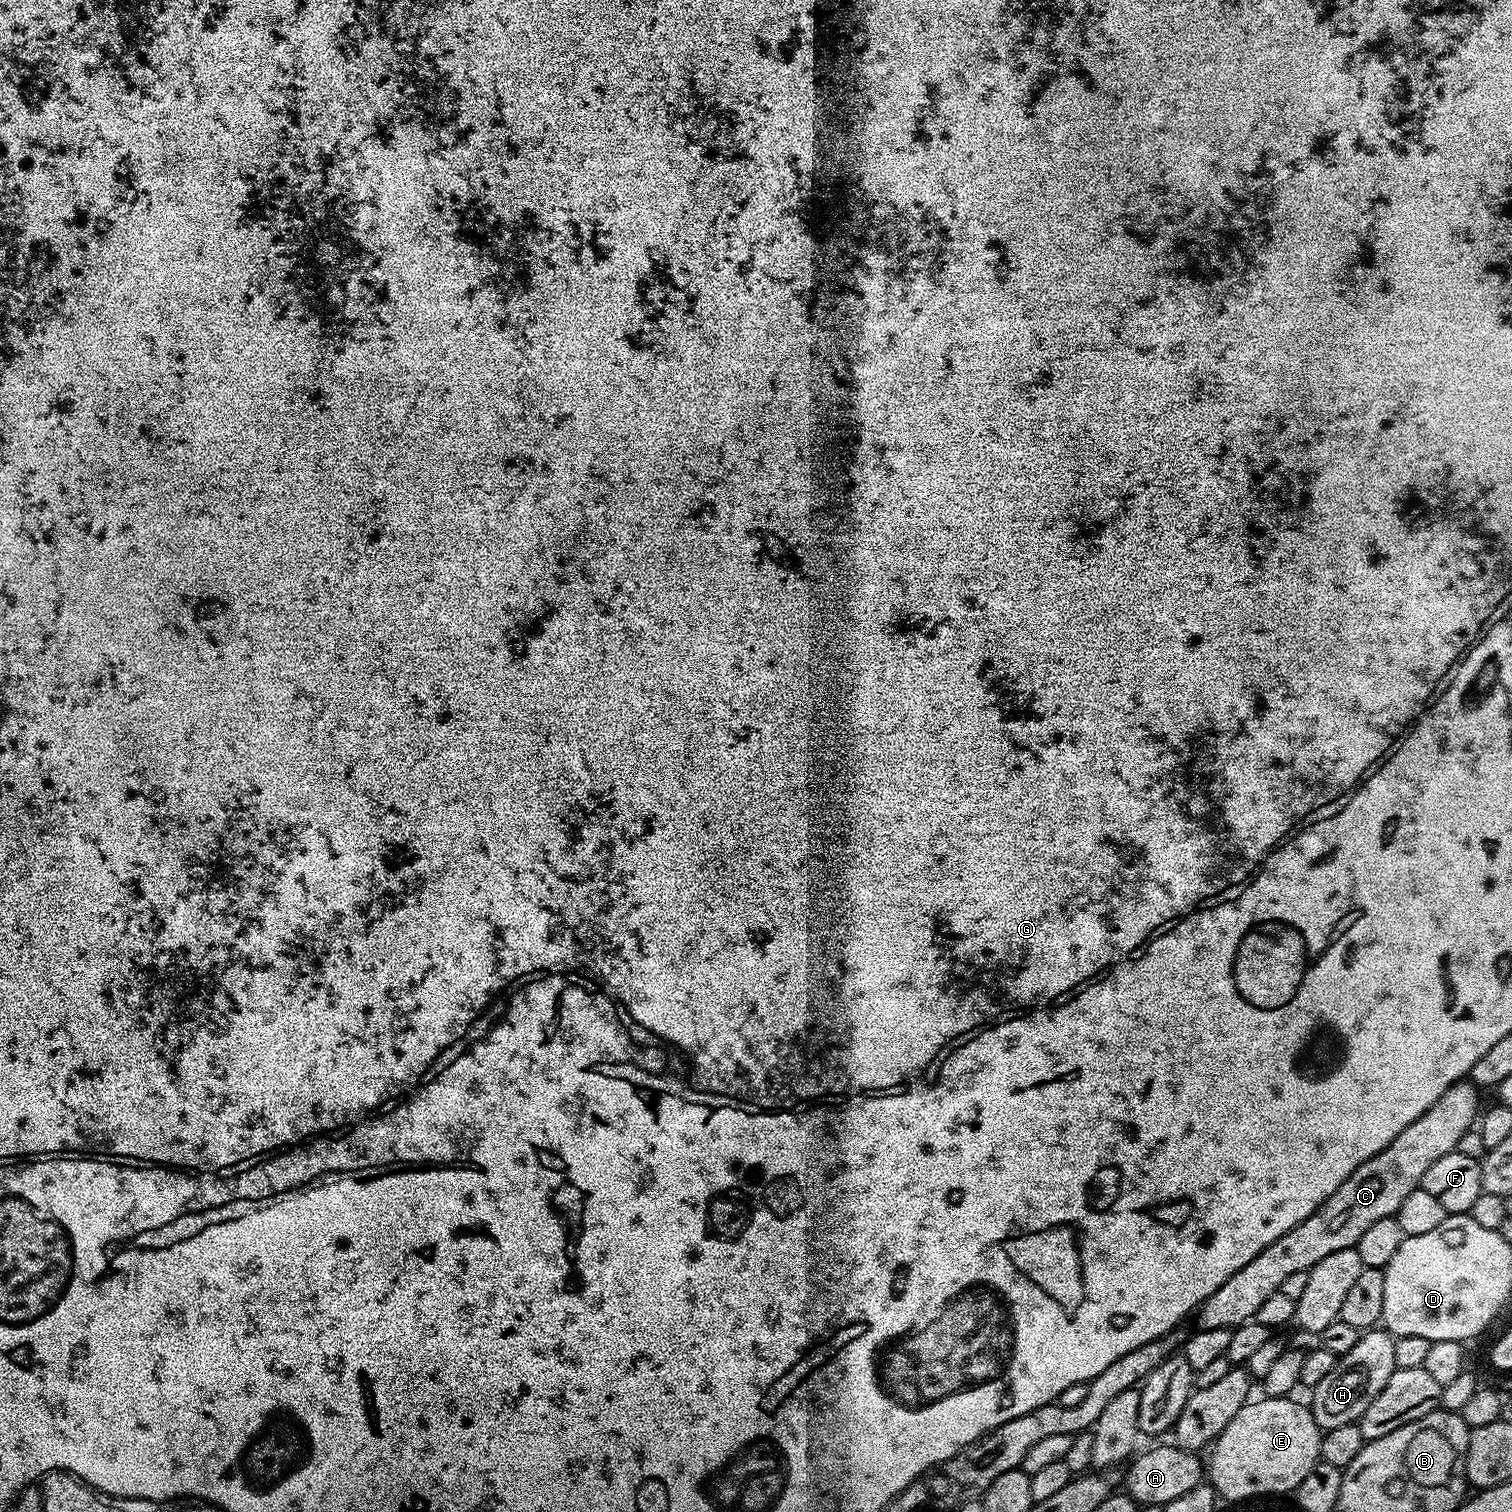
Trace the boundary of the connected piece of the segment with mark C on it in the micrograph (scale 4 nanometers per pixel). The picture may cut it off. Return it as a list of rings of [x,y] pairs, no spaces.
[[[1465,1078],[1450,1086],[1450,1090],[1446,1090],[1446,1094],[1442,1094],[1442,1098],[1438,1098],[1438,1102],[1434,1102],[1422,1118],[1414,1118],[1414,1122],[1410,1122],[1410,1126],[1406,1126],[1406,1130],[1402,1130],[1390,1146],[1354,1169],[1350,1178],[1346,1178],[1346,1182],[1342,1182],[1342,1186],[1338,1186],[1338,1190],[1322,1201],[1301,1224],[1282,1234],[1282,1238],[1270,1242],[1266,1250],[1246,1262],[1242,1270],[1226,1278],[1214,1294],[1207,1296],[1198,1309],[1199,1327],[1206,1330],[1234,1329],[1256,1319],[1262,1302],[1266,1302],[1270,1294],[1279,1292],[1282,1282],[1286,1282],[1290,1274],[1307,1272],[1337,1250],[1355,1248],[1358,1238],[1362,1238],[1373,1222],[1395,1216],[1402,1202],[1406,1202],[1412,1191],[1420,1187],[1422,1174],[1426,1174],[1438,1158],[1456,1151],[1462,1134],[1473,1131],[1482,1112],[1480,1096],[1481,1089],[1471,1079]]]

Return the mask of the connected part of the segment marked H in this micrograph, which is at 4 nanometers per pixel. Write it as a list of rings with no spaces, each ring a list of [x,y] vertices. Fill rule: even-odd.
[[[1387,1330],[1365,1331],[1360,1340],[1354,1342],[1352,1349],[1337,1359],[1334,1370],[1330,1370],[1330,1374],[1326,1374],[1326,1378],[1322,1378],[1322,1382],[1318,1382],[1318,1386],[1311,1389],[1310,1411],[1316,1425],[1321,1430],[1327,1430],[1334,1426],[1357,1423],[1362,1414],[1366,1414],[1370,1402],[1374,1402],[1374,1398],[1382,1394],[1382,1386],[1390,1382],[1390,1374],[1396,1369],[1392,1333]]]

